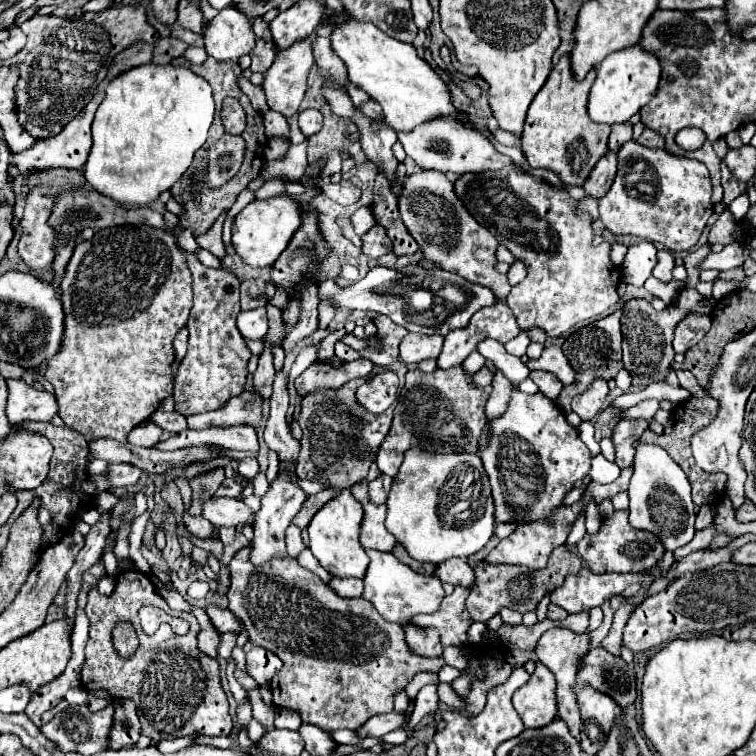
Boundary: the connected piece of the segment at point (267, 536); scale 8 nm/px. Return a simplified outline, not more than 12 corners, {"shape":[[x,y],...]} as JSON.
{"shape":[[281,476],[255,514],[251,562],[287,556],[285,530],[307,494]]}

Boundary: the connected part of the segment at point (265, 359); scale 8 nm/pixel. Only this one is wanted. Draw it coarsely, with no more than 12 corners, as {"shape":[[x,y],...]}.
{"shape":[[265,344],[253,372],[253,390],[263,400],[271,396],[275,378],[273,354]]}

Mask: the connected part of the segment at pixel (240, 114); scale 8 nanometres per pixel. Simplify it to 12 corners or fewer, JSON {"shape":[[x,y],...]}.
{"shape":[[225,98],[221,120],[225,132],[245,130],[245,110],[235,98]]}

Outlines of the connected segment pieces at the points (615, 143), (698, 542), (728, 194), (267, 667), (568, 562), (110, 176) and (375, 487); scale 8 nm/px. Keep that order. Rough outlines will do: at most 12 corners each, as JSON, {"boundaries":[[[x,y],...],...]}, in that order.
{"boundaries":[[[617,124],[609,134],[609,150],[617,152],[631,140],[631,124]],[[713,526],[695,532],[689,544],[673,552],[673,560],[707,548],[715,534]],[[721,164],[725,204],[731,204],[747,190],[747,184],[733,178]],[[248,641],[247,674],[269,686],[281,660]],[[555,548],[543,570],[527,566],[475,568],[465,606],[473,622],[501,608],[525,614],[567,574],[581,558]],[[189,68],[109,82],[87,184],[125,206],[169,190],[215,104]],[[381,476],[369,482],[369,498],[373,504],[385,504]]]}

